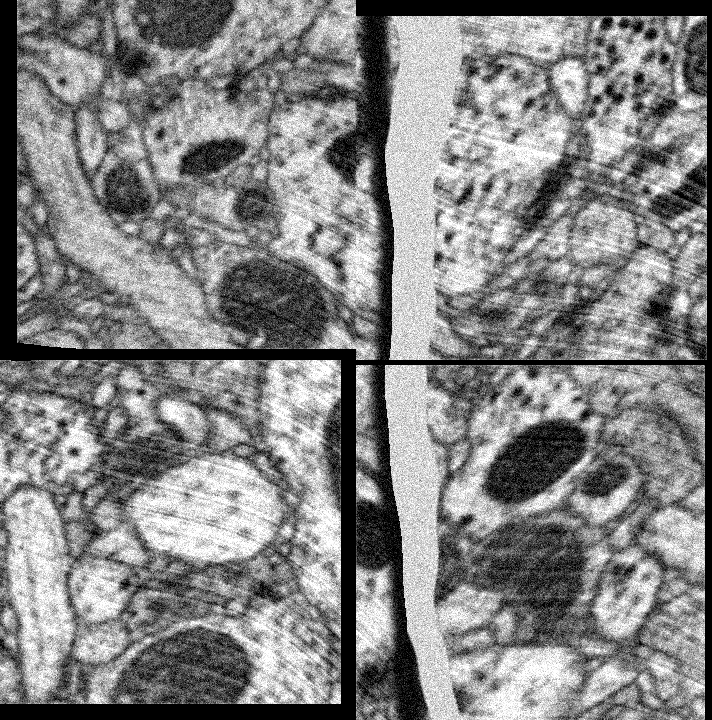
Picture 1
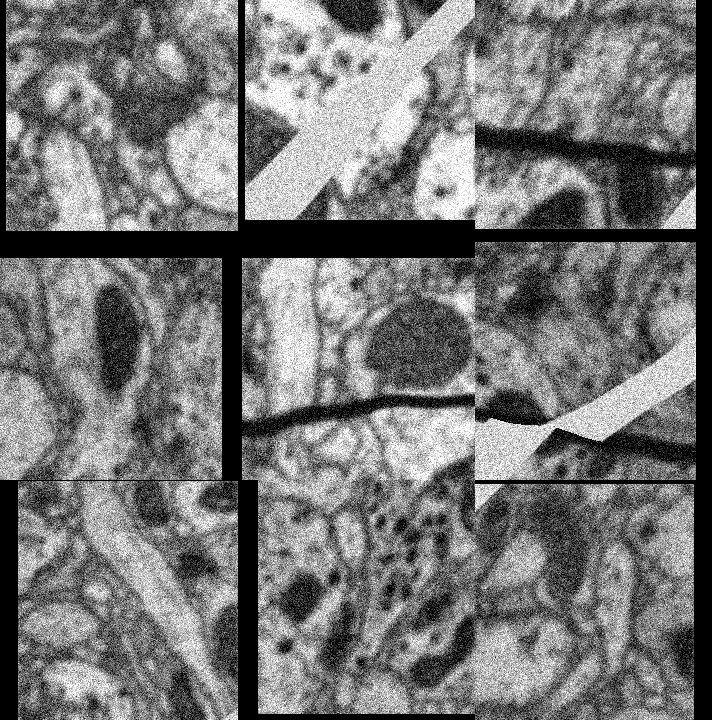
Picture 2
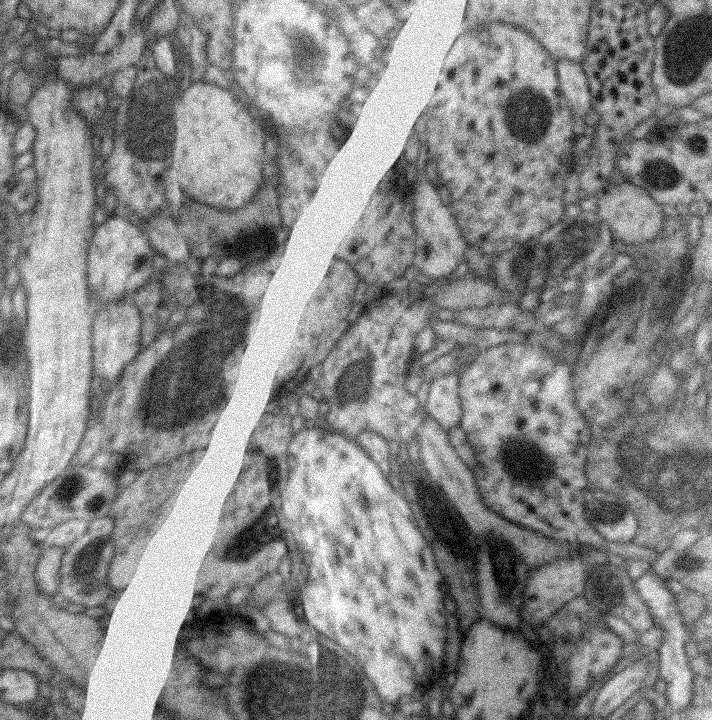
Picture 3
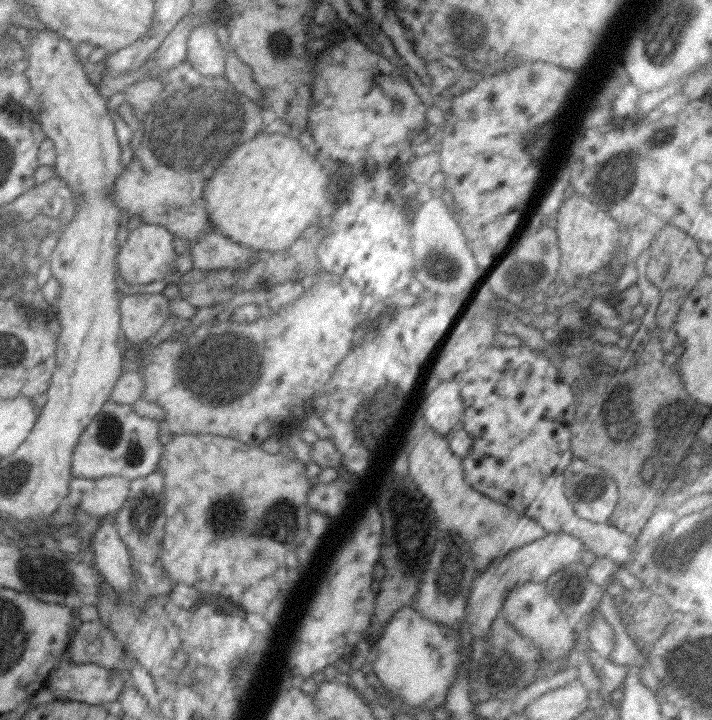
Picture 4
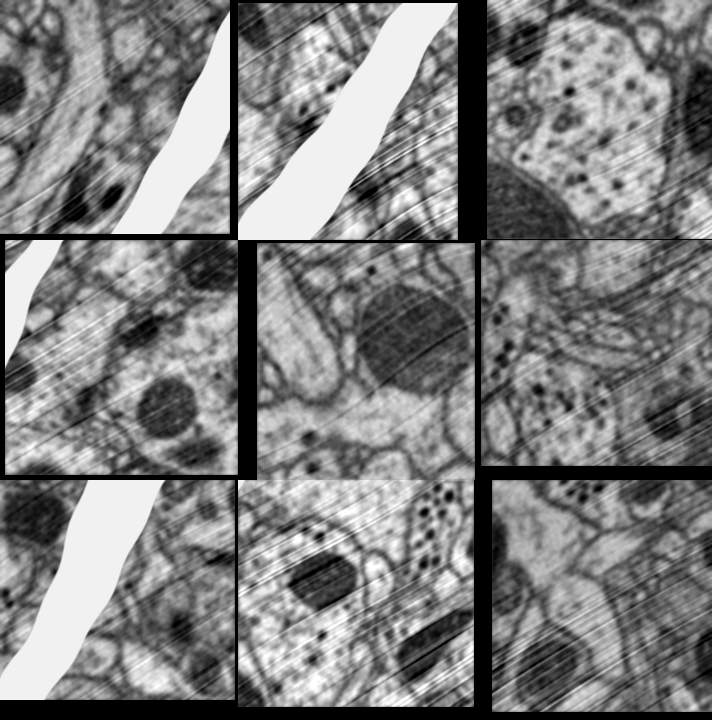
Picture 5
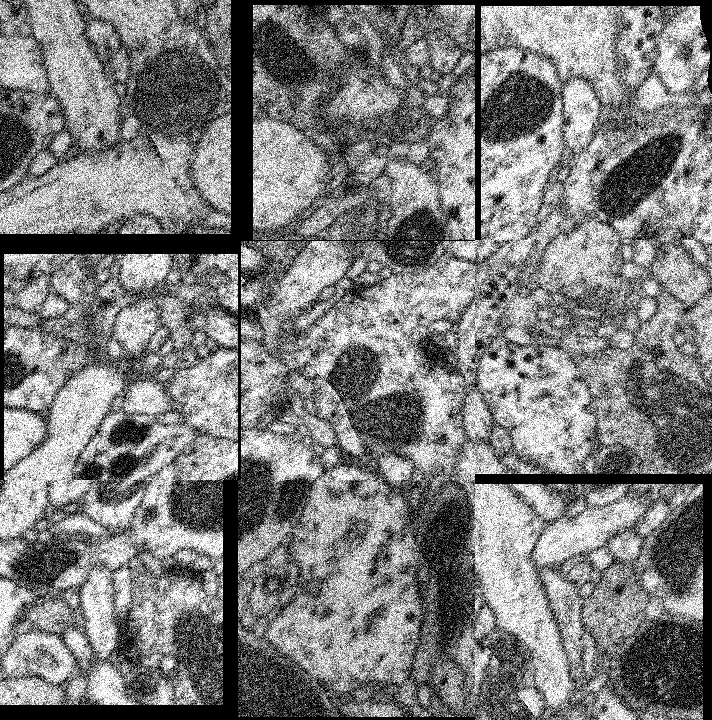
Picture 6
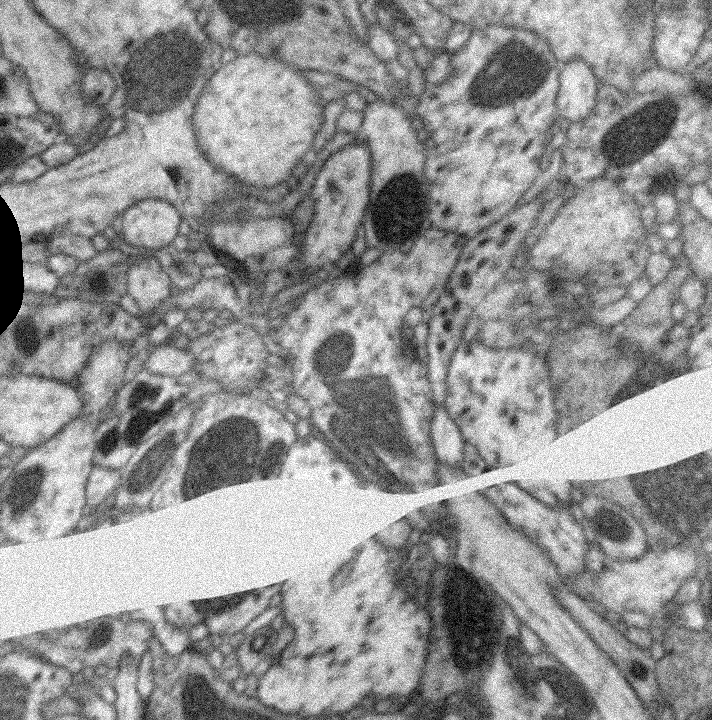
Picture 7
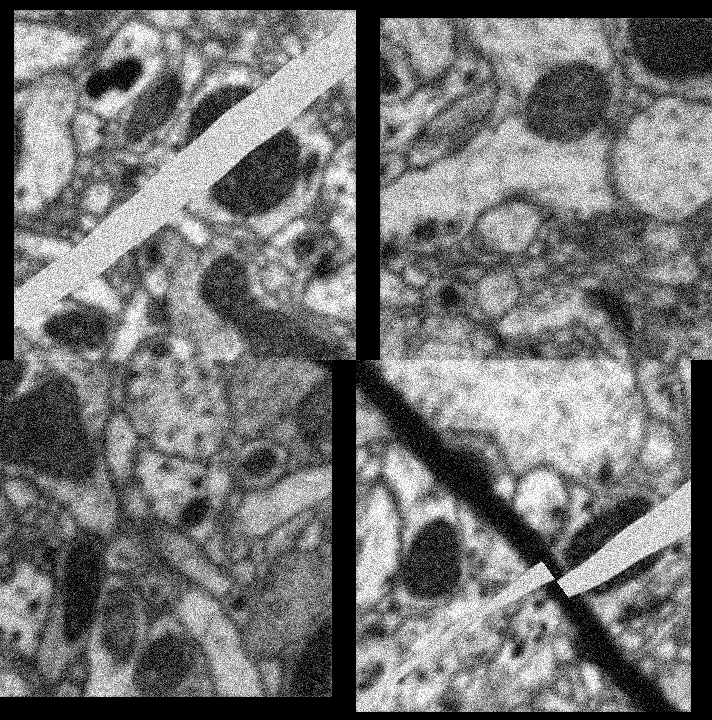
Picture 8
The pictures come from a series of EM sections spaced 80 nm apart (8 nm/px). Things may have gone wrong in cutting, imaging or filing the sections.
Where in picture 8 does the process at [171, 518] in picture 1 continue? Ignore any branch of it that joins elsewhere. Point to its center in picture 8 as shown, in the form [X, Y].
[669, 160]

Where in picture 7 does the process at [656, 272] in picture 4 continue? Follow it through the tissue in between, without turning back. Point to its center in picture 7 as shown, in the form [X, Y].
[709, 255]

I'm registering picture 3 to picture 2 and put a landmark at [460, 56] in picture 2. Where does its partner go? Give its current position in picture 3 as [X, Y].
[462, 558]

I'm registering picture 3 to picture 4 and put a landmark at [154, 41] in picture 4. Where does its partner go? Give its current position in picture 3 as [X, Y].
[124, 31]

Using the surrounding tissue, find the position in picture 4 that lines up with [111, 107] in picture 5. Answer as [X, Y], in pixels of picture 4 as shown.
[124, 371]

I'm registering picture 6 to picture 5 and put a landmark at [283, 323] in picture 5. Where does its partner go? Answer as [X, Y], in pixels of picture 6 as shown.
[86, 95]

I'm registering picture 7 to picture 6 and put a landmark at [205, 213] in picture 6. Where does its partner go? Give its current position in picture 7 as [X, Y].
[212, 187]

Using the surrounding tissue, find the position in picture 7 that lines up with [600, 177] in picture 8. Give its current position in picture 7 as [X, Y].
[199, 135]

